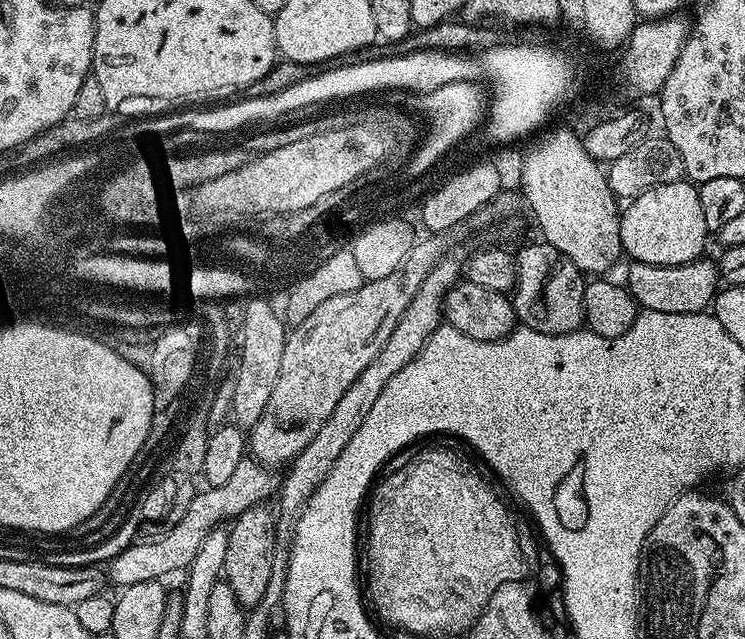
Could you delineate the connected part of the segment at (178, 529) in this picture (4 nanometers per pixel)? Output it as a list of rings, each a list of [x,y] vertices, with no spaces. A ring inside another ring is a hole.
[[[246,458],[238,462],[234,474],[220,488],[205,487],[188,504],[184,517],[173,526],[169,532],[161,534],[157,540],[144,540],[133,542],[128,548],[122,550],[114,557],[106,568],[109,581],[117,584],[117,589],[123,590],[134,586],[134,582],[163,581],[164,576],[171,572],[187,570],[194,562],[194,554],[202,546],[206,534],[210,530],[221,527],[225,522],[231,522],[242,515],[246,510],[263,505],[268,499],[277,495],[282,483],[279,475],[275,476],[271,467],[257,464],[255,460]],[[225,520],[225,521],[224,521]],[[141,542],[141,544],[140,544]]]

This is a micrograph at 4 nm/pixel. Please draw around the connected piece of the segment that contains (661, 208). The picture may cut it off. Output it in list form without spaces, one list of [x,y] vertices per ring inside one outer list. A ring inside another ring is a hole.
[[[687,179],[654,186],[635,196],[620,217],[620,247],[638,262],[674,266],[699,260],[705,255],[704,243],[708,239],[710,233],[702,214],[700,189]]]

